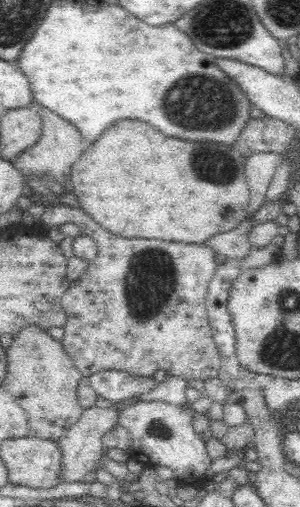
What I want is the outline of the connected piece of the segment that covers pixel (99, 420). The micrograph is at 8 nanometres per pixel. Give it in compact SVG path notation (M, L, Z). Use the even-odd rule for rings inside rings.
M113 403L111 407L101 408L96 405L83 409L81 417L68 428L66 434L57 440L61 453L62 483L81 482L88 472L100 465L100 460L106 453L102 437L118 424L120 414L117 407L121 403Z

